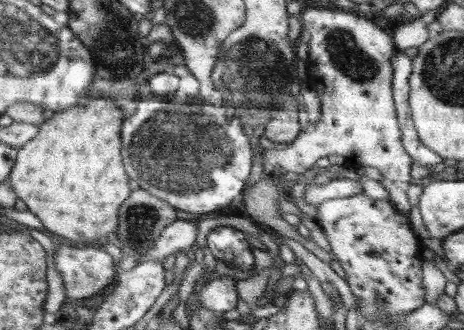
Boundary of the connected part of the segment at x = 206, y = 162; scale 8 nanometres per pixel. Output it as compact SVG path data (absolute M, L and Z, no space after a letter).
M168 93L148 99L141 98L137 110L125 121L120 132L121 152L125 172L135 180L140 189L171 205L175 210L187 211L192 214L208 214L229 205L245 187L245 181L251 173L253 151L247 135L243 133L239 116L221 115L221 109L213 105L187 105L175 101L159 101L174 99L179 93Z

